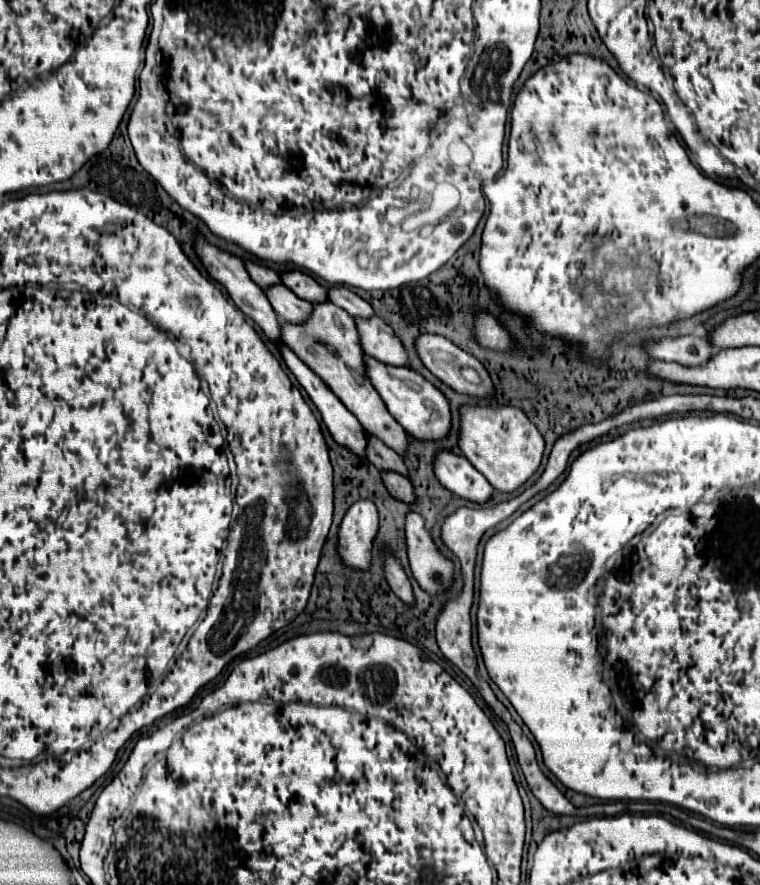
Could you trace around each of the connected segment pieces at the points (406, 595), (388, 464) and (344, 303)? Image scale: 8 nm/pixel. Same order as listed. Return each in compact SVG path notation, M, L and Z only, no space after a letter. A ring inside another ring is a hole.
M388 556L386 564L384 564L384 572L386 572L386 580L390 584L390 588L394 590L394 594L398 598L402 598L404 602L410 602L410 606L414 606L414 592L412 592L412 586L410 586L410 580L408 576L404 574L402 566L394 560L394 556Z
M368 436L368 452L366 452L366 458L382 472L398 472L406 478L410 478L410 472L402 460L400 454L396 454L394 450L386 448L386 444L378 442L378 438L374 436Z
M330 288L330 302L344 308L350 316L358 316L358 318L372 318L374 316L374 310L372 306L362 300L358 294L354 294L352 290L348 288Z

